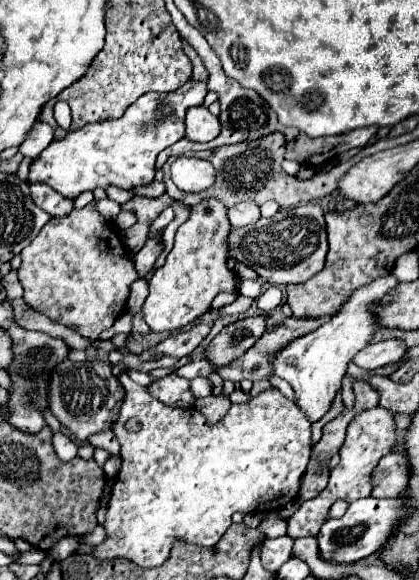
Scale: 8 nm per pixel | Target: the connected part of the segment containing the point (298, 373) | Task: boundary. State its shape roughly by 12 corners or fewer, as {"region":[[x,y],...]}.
{"region":[[381,276],[317,330],[269,360],[311,422],[381,328],[371,310],[397,288]]}

